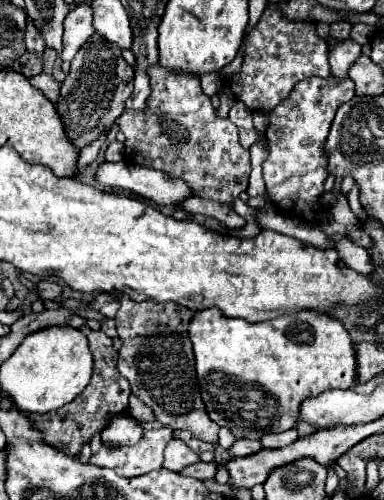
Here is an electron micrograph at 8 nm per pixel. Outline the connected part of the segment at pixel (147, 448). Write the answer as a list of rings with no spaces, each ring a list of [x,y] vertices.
[[[160,428],[144,432],[144,438],[134,446],[108,448],[102,446],[98,454],[92,454],[90,462],[96,466],[112,468],[118,476],[134,478],[140,474],[148,474],[162,466],[162,454],[172,438],[172,428]]]

